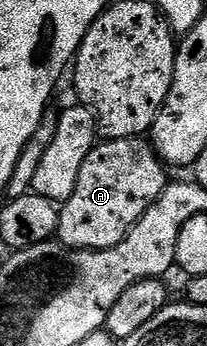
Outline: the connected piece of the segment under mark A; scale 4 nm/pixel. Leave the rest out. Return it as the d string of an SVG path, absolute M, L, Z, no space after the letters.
M103 139L95 143L84 166L80 166L74 196L61 205L57 239L67 248L115 248L166 189L165 171L149 139Z

